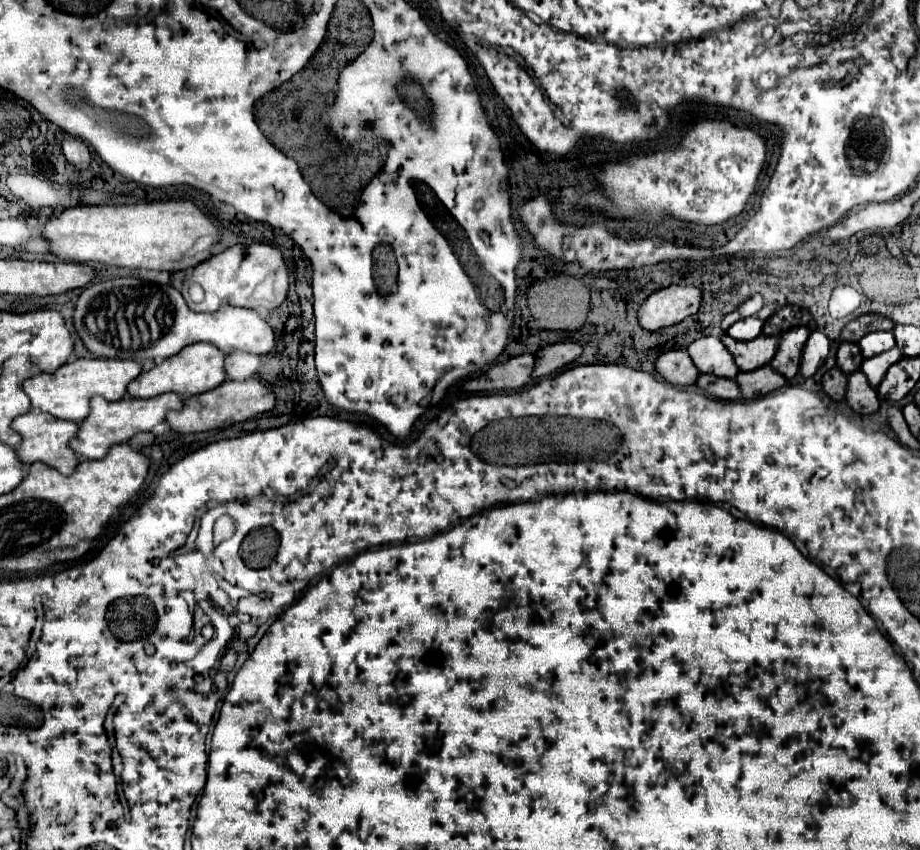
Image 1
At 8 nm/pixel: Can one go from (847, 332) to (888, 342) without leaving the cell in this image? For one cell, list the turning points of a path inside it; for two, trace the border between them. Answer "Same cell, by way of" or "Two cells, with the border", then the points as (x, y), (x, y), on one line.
Two cells, with the border (858, 344), (860, 342), (860, 339), (862, 339), (862, 337), (864, 337), (864, 335), (867, 335), (868, 333), (873, 333), (876, 331), (892, 332)

